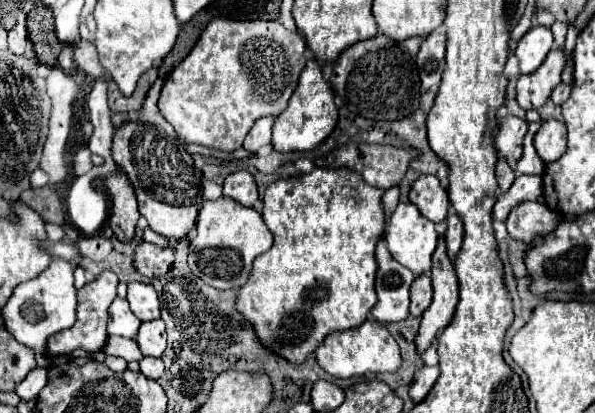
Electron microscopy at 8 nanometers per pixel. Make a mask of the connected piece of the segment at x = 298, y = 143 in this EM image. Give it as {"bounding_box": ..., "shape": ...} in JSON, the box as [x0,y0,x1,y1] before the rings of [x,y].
{"bounding_box":[273,57,337,151],"shape":[[[311,57],[299,77],[299,83],[289,99],[287,109],[275,117],[273,147],[277,151],[309,151],[315,149],[337,125],[337,107],[333,103],[333,89],[323,79],[321,65]]]}

